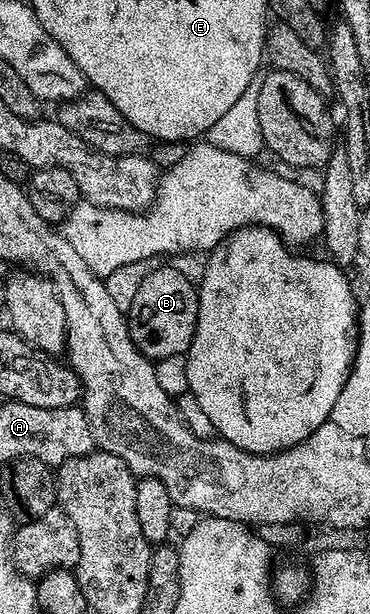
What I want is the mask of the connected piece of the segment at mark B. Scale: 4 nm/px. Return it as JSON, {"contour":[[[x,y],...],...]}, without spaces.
{"contour":[[[172,267],[149,270],[142,285],[138,285],[138,293],[134,293],[134,301],[126,308],[128,332],[134,345],[153,361],[184,355],[196,332],[199,300],[197,284],[182,272]]]}

